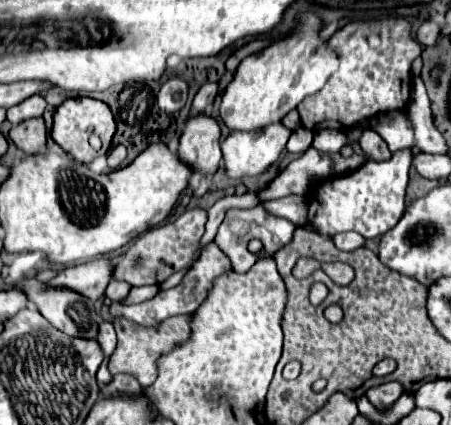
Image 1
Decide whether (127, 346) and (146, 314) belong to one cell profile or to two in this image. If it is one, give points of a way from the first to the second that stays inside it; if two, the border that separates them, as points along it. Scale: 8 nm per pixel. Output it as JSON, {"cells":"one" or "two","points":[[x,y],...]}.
{"cells":"two","points":[[112,321],[113,318],[124,316],[126,319],[145,326],[156,326],[160,321],[164,321],[164,319],[174,315],[193,314]]}

